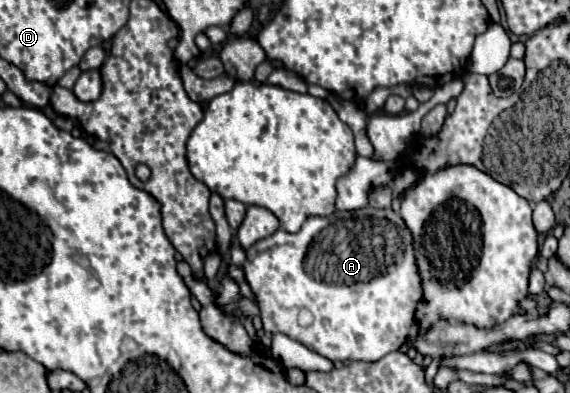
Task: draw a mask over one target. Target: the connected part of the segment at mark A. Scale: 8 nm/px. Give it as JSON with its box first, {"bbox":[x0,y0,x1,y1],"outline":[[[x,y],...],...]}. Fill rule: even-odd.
{"bbox":[242,205,424,363],"outline":[[[368,205],[364,209],[356,209],[356,211],[334,211],[328,217],[310,217],[310,219],[306,219],[306,223],[302,225],[302,229],[298,233],[288,233],[280,227],[270,237],[260,239],[260,241],[256,241],[254,245],[250,245],[246,249],[246,261],[244,261],[242,269],[244,269],[246,281],[248,281],[254,297],[256,297],[264,331],[272,333],[272,335],[284,333],[290,339],[300,341],[302,345],[310,347],[312,351],[320,353],[322,357],[326,357],[330,361],[366,361],[366,363],[372,363],[372,361],[378,361],[378,359],[382,359],[384,355],[388,355],[392,351],[398,351],[406,343],[410,333],[414,331],[414,327],[416,327],[416,307],[418,307],[418,303],[424,301],[422,299],[422,293],[424,293],[422,277],[420,277],[420,271],[418,271],[418,265],[416,265],[414,241],[412,241],[410,229],[406,227],[404,219],[396,211],[392,211],[392,209],[374,209],[372,205]],[[306,311],[310,313],[310,321],[302,323],[302,313],[306,313]]]}

